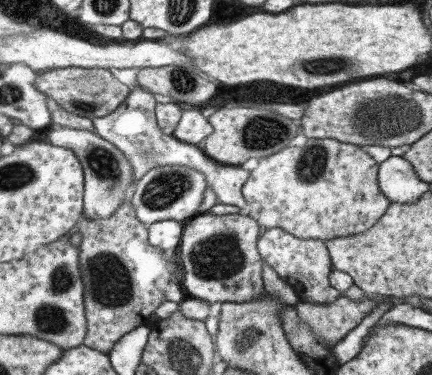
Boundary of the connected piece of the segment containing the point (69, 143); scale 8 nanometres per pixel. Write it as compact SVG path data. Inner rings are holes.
M51 124L45 128L45 142L71 150L83 172L82 216L89 221L101 221L113 214L122 202L129 199L125 191L133 183L131 166L125 156L104 138L89 130L75 130Z

